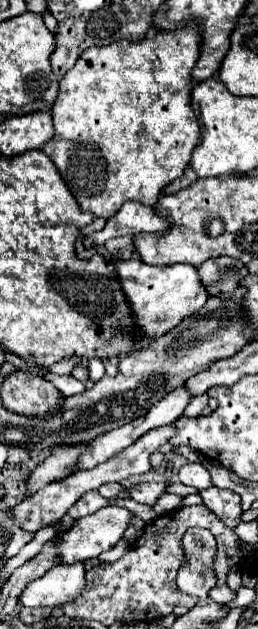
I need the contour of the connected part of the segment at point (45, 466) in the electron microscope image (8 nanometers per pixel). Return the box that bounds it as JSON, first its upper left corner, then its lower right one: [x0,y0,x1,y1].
[27,442,89,494]

